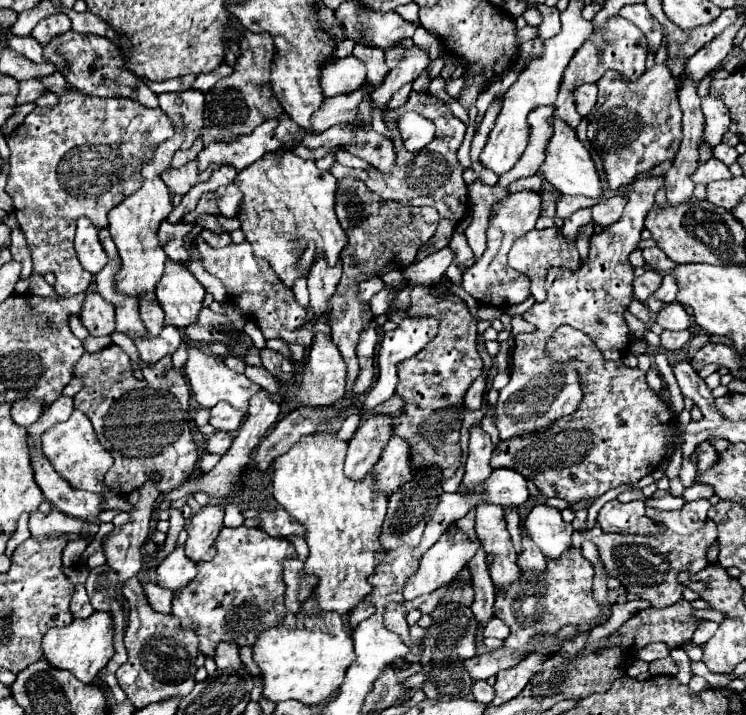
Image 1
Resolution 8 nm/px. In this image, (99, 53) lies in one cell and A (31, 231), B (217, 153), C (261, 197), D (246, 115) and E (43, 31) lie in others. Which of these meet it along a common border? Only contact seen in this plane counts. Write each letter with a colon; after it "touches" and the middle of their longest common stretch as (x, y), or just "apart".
A: touches (112, 96)
B: apart
C: apart
D: apart
E: touches (55, 36)

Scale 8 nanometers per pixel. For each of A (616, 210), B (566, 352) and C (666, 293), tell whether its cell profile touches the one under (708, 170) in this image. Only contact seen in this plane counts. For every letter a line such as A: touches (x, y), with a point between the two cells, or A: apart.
A: apart
B: apart
C: apart

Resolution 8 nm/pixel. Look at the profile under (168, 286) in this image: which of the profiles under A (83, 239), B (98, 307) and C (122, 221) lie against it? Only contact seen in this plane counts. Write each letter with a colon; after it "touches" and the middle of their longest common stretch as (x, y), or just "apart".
A: apart
B: apart
C: touches (159, 278)

